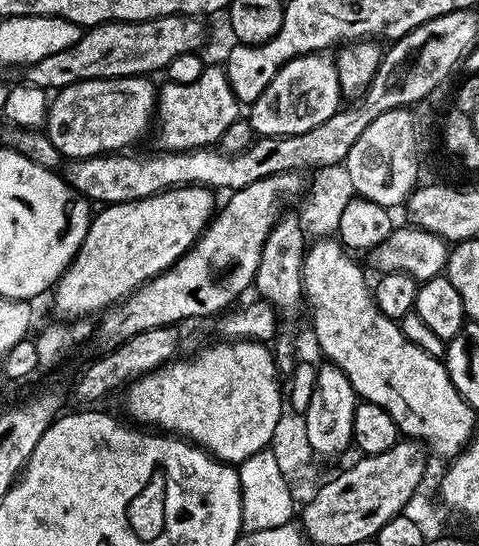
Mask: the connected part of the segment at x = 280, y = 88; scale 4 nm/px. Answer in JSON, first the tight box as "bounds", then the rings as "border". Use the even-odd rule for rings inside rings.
{"bounds":[247,52,343,138],"border":[[[321,52],[305,54],[302,58],[292,58],[279,68],[279,76],[275,76],[275,80],[267,84],[263,96],[248,107],[247,118],[249,114],[249,126],[254,135],[270,138],[302,134],[337,113],[343,102],[339,76],[336,65],[325,58],[328,57]]]}

